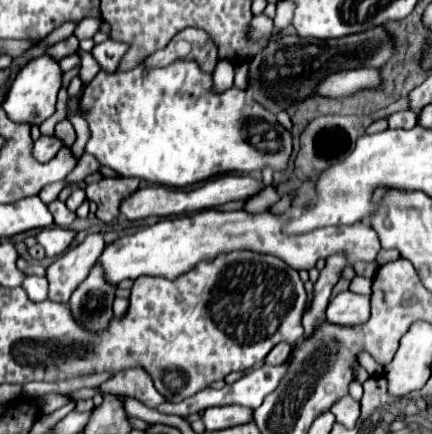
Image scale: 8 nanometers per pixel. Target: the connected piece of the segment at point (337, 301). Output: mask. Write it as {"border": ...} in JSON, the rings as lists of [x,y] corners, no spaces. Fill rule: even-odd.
{"border":[[[342,291],[330,299],[326,319],[332,325],[342,327],[364,325],[370,319],[370,297],[362,297],[352,291]]]}

